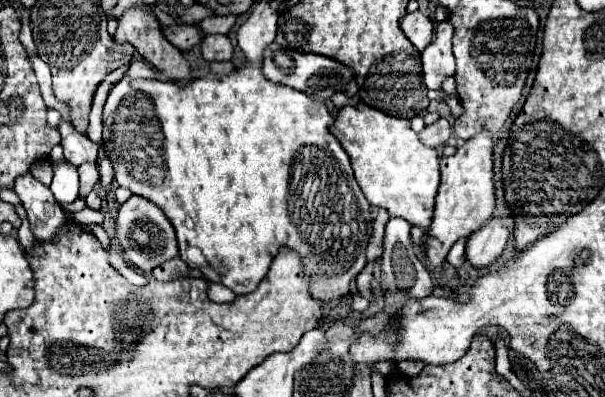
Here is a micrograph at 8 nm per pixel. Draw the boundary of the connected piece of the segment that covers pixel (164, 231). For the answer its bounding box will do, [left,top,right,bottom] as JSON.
[115,196,179,272]

